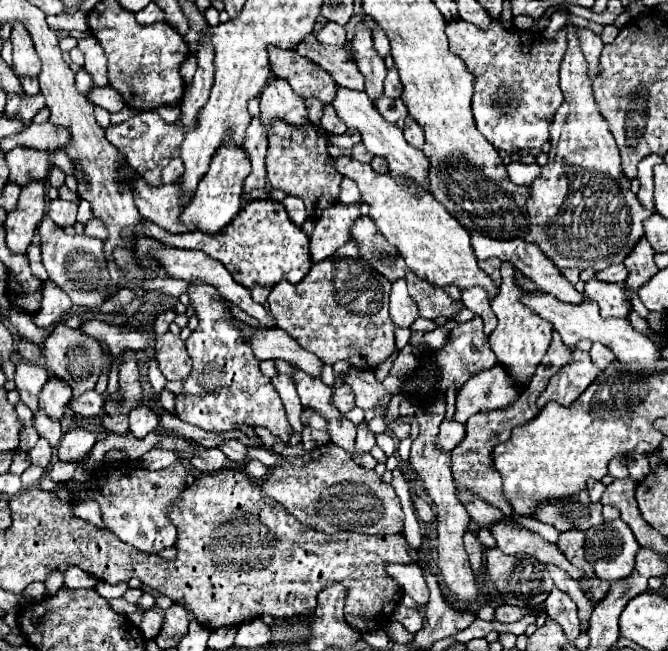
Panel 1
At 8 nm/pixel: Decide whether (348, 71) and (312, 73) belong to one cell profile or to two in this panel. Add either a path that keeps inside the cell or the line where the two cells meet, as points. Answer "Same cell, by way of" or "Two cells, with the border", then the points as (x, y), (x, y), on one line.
Two cells, with the border (296, 49), (300, 56), (304, 56), (304, 58), (313, 60), (316, 64), (323, 66), (324, 70), (329, 72), (330, 76), (339, 85)

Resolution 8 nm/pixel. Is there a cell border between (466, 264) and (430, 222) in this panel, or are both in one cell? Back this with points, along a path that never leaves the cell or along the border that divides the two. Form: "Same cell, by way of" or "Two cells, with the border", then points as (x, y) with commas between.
Same cell, by way of (460, 264)

